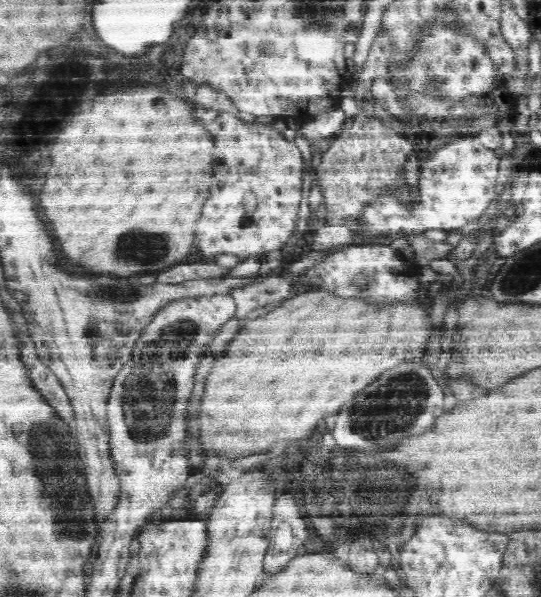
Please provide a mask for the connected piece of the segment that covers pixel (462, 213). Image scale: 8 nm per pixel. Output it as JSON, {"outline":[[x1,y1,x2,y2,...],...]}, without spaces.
{"outline":[[464,135,464,138,453,138,444,148,432,148,430,154,421,154,419,168,424,166,424,172,419,174,418,188,420,188,420,204,414,204,412,212,406,212,399,207,399,201,393,198,380,198,372,206,366,208,362,222,356,226,361,232,374,238,389,233,397,233,396,230,418,234,426,231,426,228,444,228,444,230,460,229,468,226,468,222,477,219,488,208,495,196,494,185,498,176,498,164,500,158,492,148,486,148,476,136]]}

